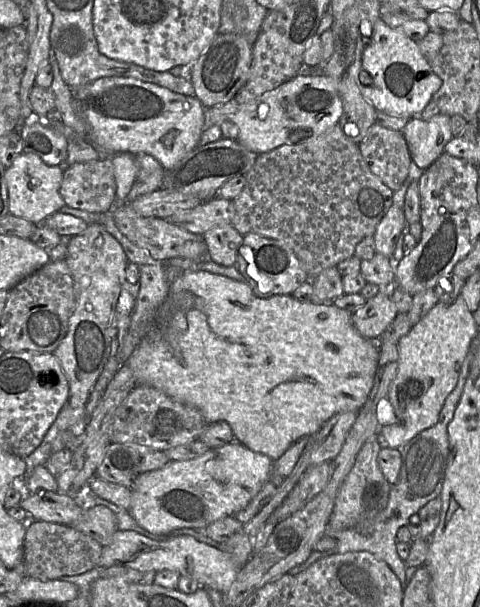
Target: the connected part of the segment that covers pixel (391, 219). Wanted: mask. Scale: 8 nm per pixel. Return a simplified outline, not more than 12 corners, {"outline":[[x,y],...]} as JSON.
{"outline":[[392,205],[373,235],[376,253],[391,258],[405,227],[404,208]]}

